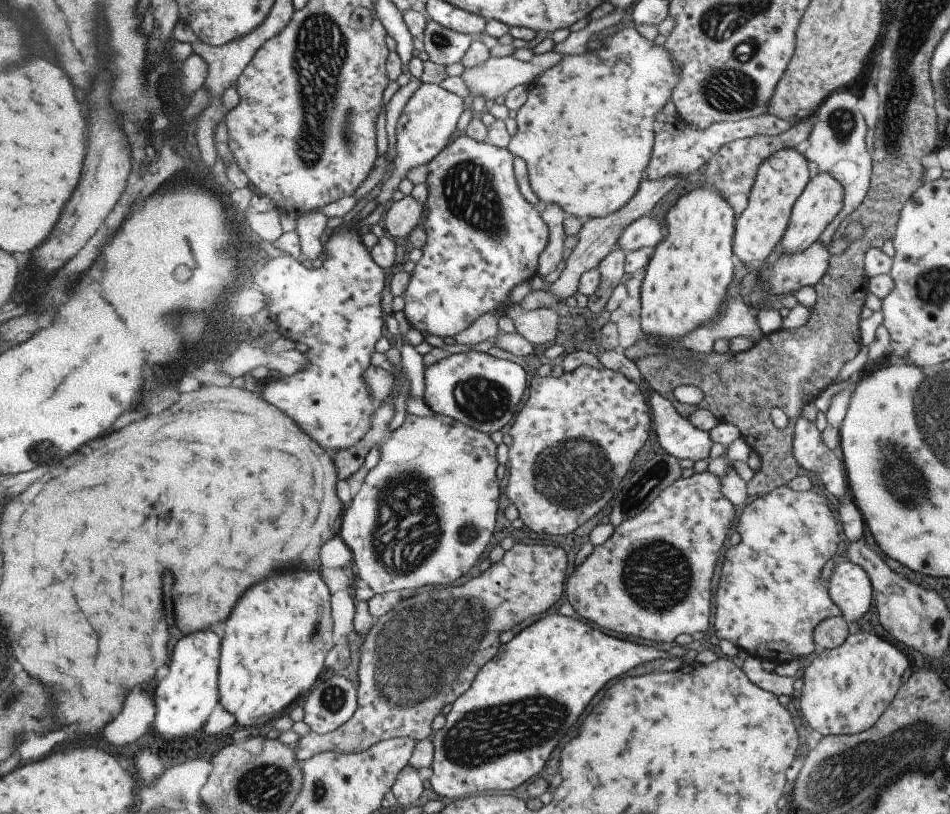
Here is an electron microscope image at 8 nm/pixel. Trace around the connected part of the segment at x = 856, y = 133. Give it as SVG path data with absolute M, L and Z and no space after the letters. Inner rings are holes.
M843 90L827 96L827 100L815 110L813 128L811 128L811 134L807 138L809 148L803 154L807 158L807 162L813 162L817 166L819 174L831 174L843 186L843 208L837 212L837 216L825 228L825 232L821 236L823 240L833 238L839 224L847 216L851 216L855 212L855 208L859 208L859 204L863 204L863 198L867 196L867 188L871 186L873 160L871 160L871 154L869 154L869 150L865 148L865 142L863 142L867 130L865 130L863 116L859 114L857 100L859 98L855 98L853 94L843 92Z

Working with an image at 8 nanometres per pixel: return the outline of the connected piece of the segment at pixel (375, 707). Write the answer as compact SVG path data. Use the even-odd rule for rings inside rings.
M521 542L515 544L501 562L491 564L487 572L473 574L467 582L457 586L433 588L427 592L417 592L417 596L403 600L393 612L383 616L369 638L375 644L367 644L361 648L361 672L359 672L359 710L357 714L343 724L343 728L321 736L309 732L301 738L295 748L299 762L307 762L323 752L341 752L341 754L357 754L365 752L371 746L395 740L395 738L415 738L419 742L433 738L433 720L441 714L447 704L455 704L463 694L467 694L479 672L493 662L503 650L501 634L513 630L521 622L545 614L555 602L561 598L563 580L565 580L567 560L565 552L559 546L549 542Z

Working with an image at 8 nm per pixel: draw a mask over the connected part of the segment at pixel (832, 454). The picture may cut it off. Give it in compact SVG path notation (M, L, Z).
M803 418L795 422L793 456L803 470L819 474L829 494L833 494L835 498L849 494L843 458L839 456L837 448L825 444L821 434L815 430L815 424L809 424Z

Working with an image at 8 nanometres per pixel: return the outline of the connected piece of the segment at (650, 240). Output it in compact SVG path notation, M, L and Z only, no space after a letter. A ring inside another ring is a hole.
M643 216L623 230L623 234L617 240L617 248L623 250L625 254L637 252L643 246L653 248L663 240L663 236L665 236L665 230L661 230L661 226L655 222L655 218Z

